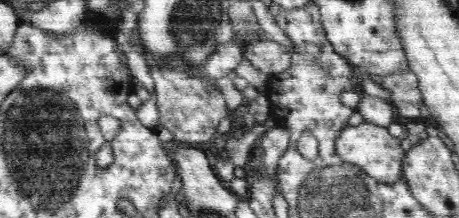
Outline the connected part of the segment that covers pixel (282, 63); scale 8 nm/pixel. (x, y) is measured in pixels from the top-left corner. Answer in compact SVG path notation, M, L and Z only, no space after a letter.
M262 37L244 45L244 58L260 72L280 74L291 65L291 56L283 44Z

